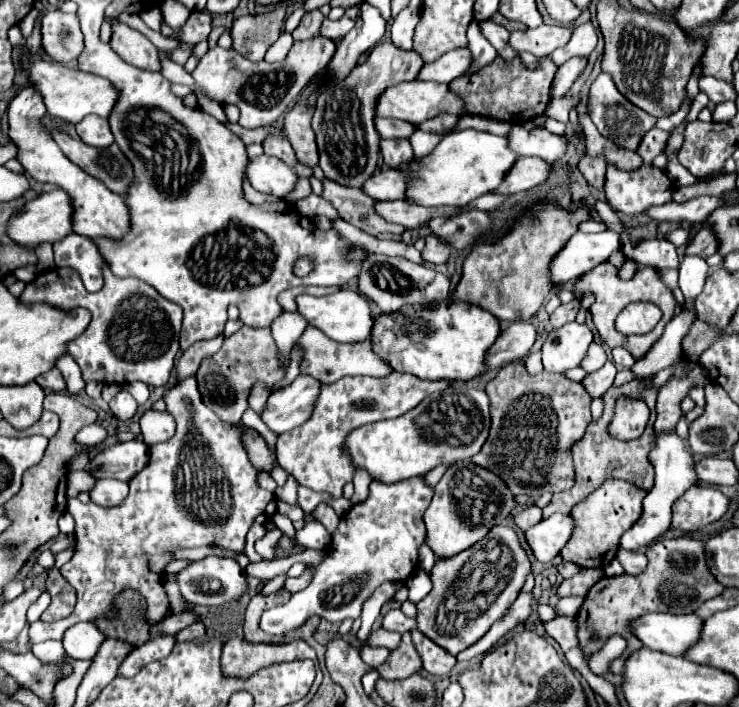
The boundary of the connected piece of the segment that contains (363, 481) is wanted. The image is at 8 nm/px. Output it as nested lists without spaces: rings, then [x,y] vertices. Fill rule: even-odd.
[[[356,473],[356,475],[354,475],[354,495],[350,497],[352,505],[356,505],[356,503],[360,503],[360,501],[366,499],[366,495],[368,495],[368,485],[370,485],[370,483],[372,483],[372,481],[370,481],[370,477],[366,477],[366,473]]]

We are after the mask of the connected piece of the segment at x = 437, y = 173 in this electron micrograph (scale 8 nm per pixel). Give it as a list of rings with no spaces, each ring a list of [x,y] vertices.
[[[474,129],[450,133],[426,157],[412,159],[398,167],[406,177],[404,199],[422,207],[462,207],[494,191],[516,159],[518,157],[508,149],[504,137]]]

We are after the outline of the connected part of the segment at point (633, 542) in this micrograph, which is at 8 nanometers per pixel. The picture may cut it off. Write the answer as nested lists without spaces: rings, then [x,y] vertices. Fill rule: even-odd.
[[[666,433],[666,435],[656,435],[656,447],[652,449],[650,461],[656,469],[656,483],[652,487],[652,491],[648,491],[648,495],[644,497],[644,509],[640,519],[636,521],[636,525],[632,525],[620,539],[620,547],[628,549],[628,551],[640,551],[644,547],[648,547],[652,541],[656,541],[662,533],[666,533],[670,529],[670,509],[672,503],[684,495],[684,491],[698,481],[692,463],[694,457],[692,453],[686,449],[686,439],[680,439],[676,433]]]

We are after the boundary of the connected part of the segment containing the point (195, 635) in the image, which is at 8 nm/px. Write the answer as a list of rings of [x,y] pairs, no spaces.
[[[198,621],[198,623],[182,629],[180,633],[176,633],[176,641],[178,641],[178,643],[182,643],[182,641],[196,641],[196,639],[204,639],[204,635],[206,635],[204,623]]]

